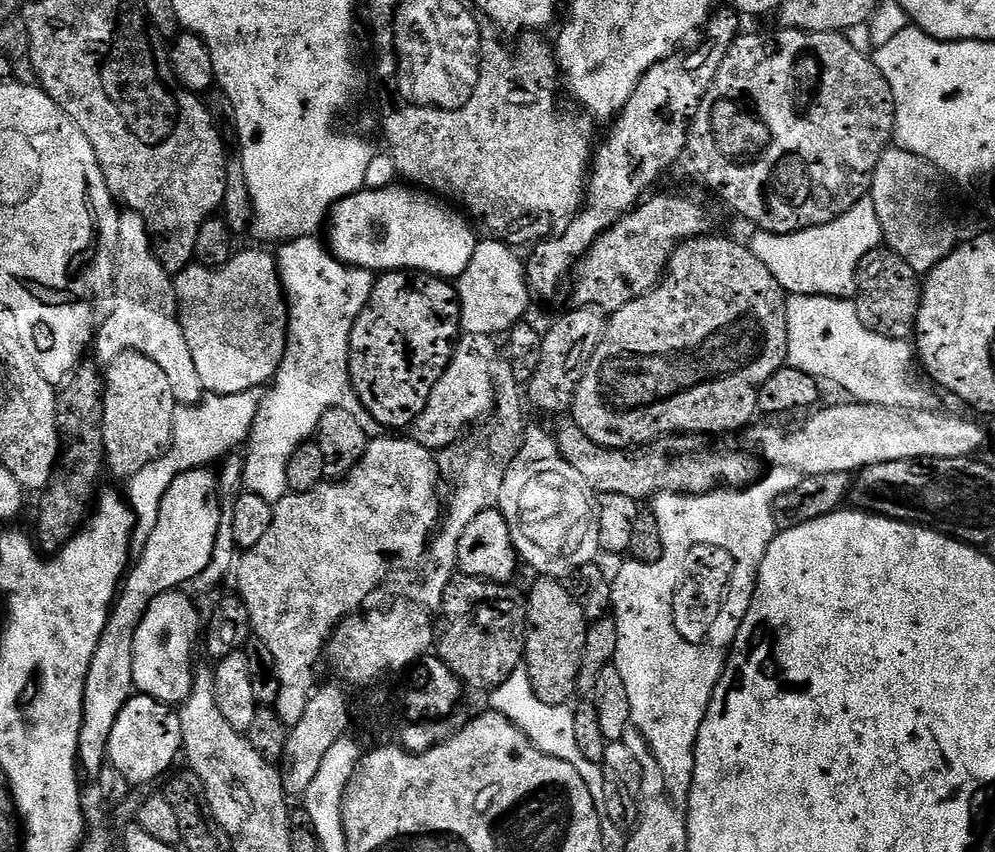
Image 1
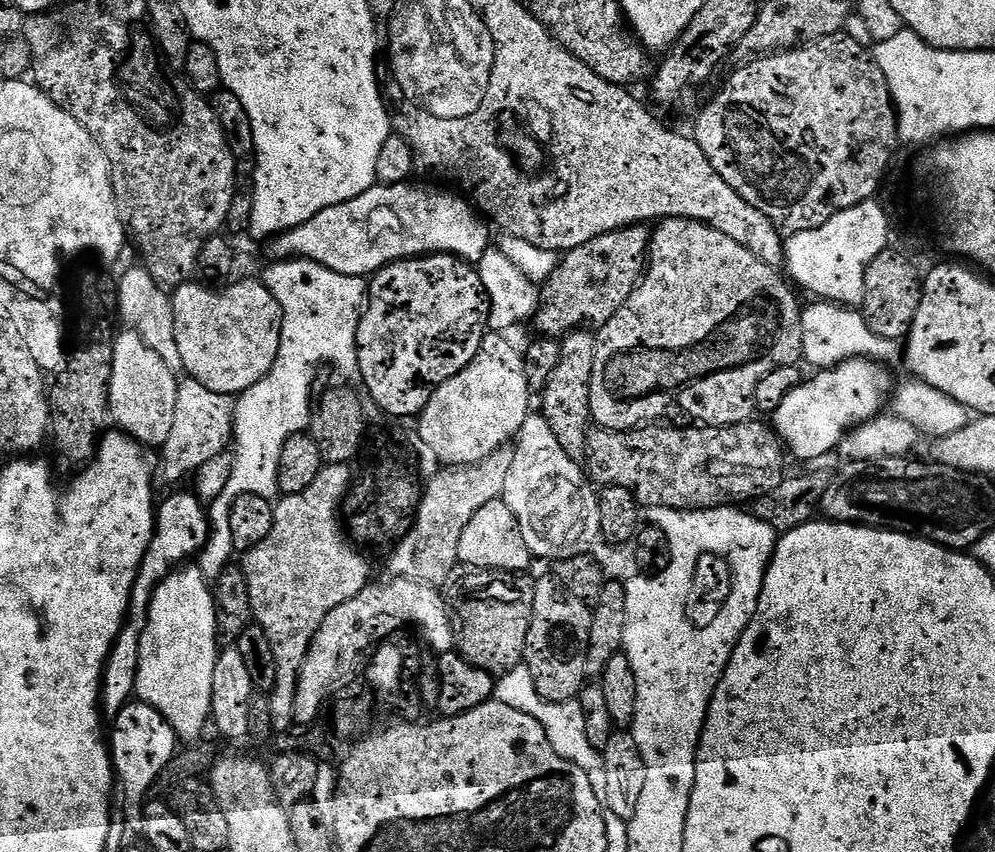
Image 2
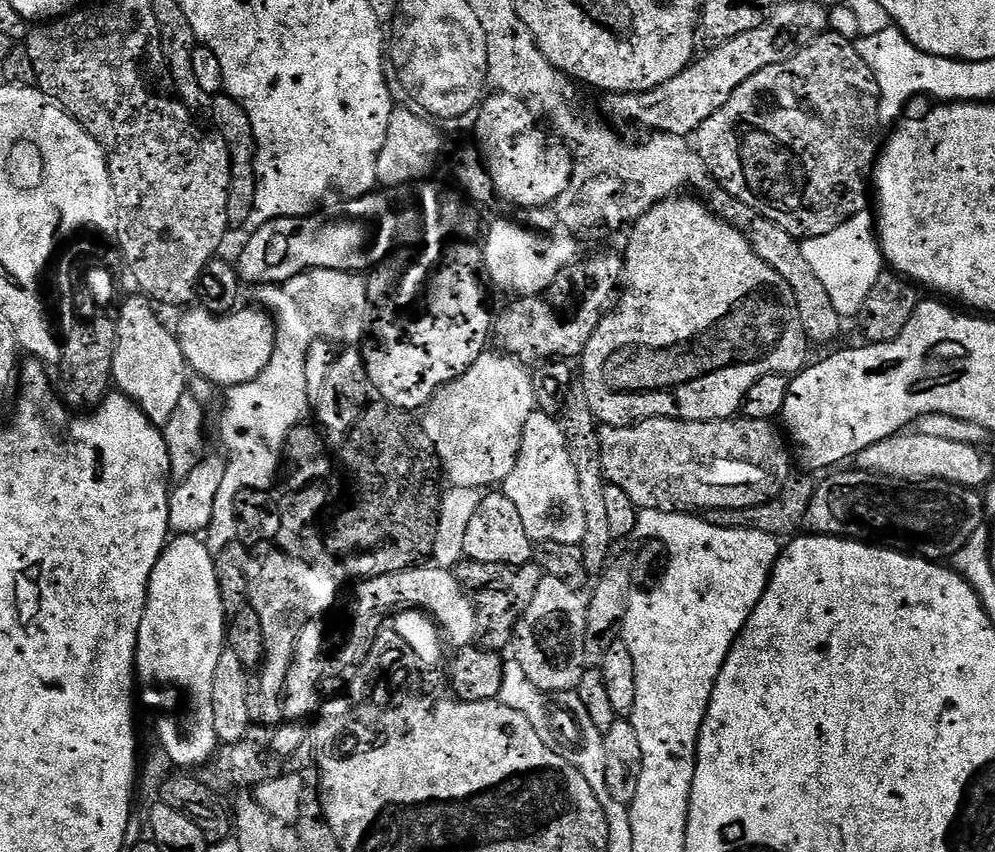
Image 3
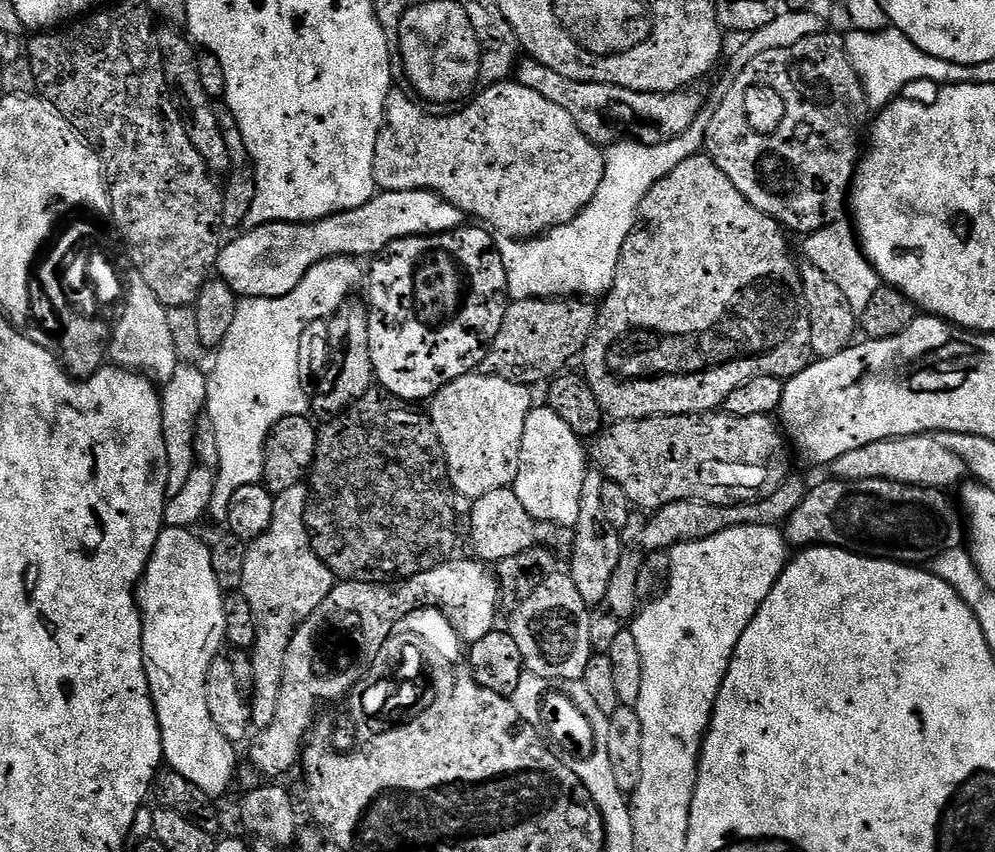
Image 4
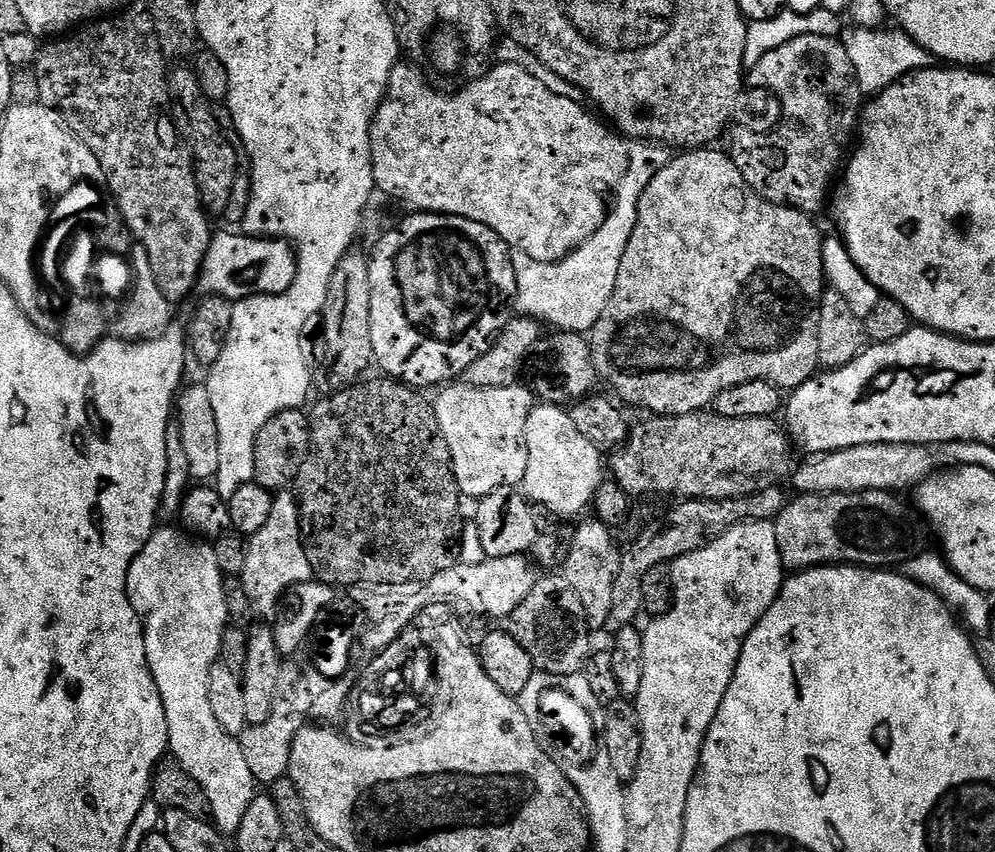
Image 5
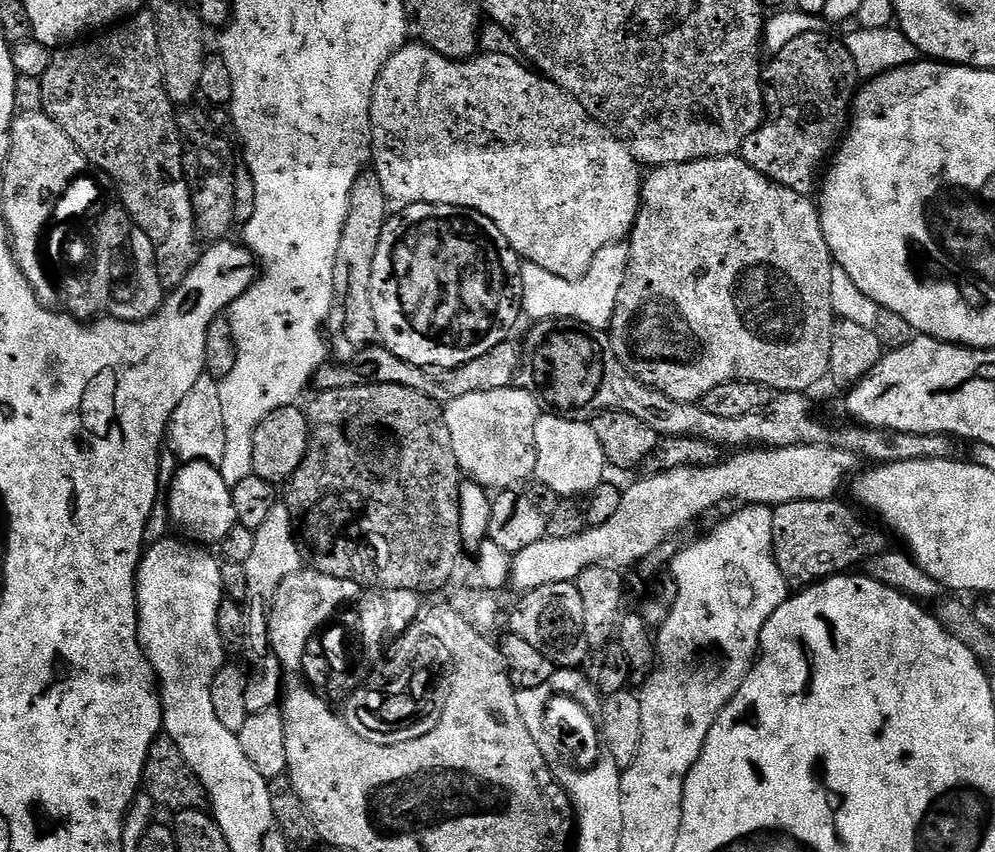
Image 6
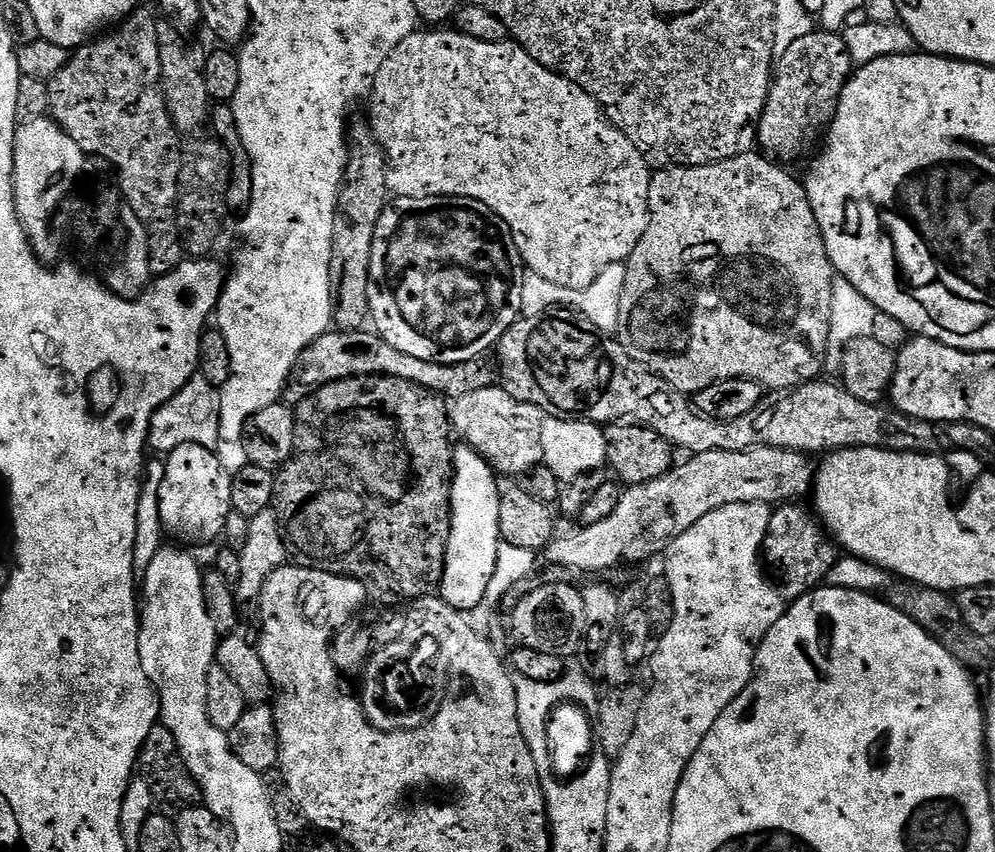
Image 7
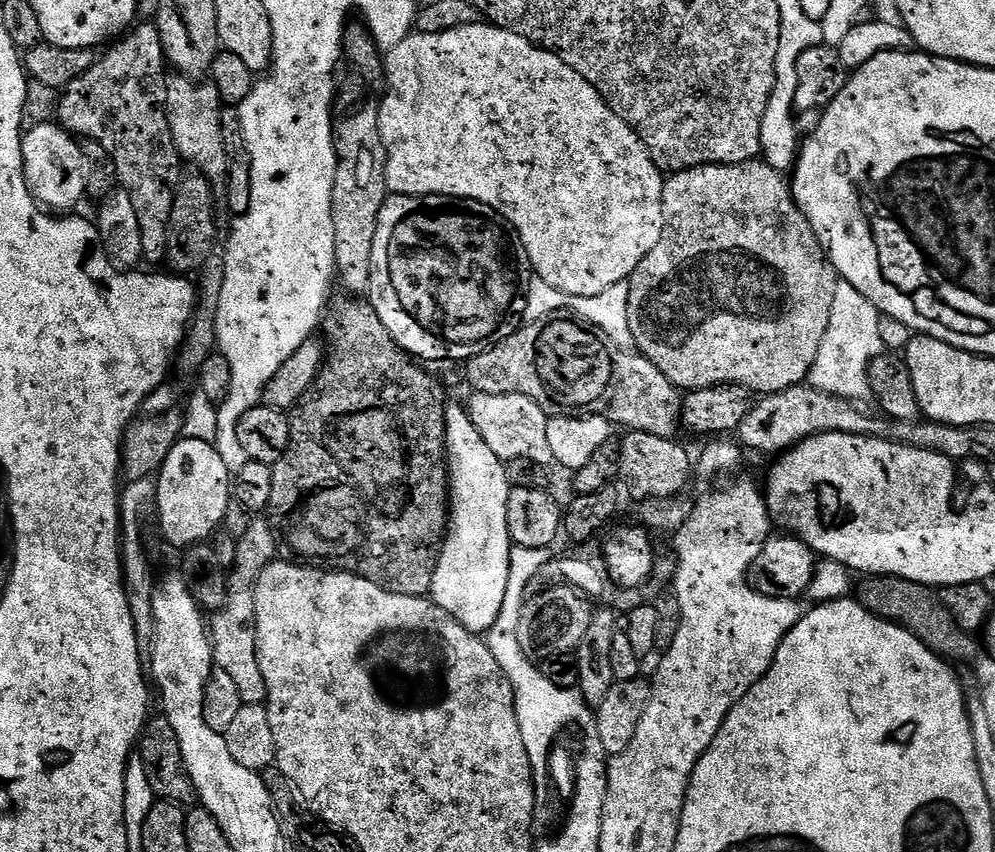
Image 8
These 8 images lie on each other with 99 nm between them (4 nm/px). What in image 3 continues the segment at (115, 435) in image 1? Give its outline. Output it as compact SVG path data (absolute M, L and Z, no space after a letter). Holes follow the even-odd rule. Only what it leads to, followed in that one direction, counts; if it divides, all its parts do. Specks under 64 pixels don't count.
M143 294L135 295L129 295L119 305L120 312L115 317L120 330L116 333L111 379L119 391L140 407L152 424L163 426L169 422L184 393L189 391L190 369L175 331L160 321L153 301Z

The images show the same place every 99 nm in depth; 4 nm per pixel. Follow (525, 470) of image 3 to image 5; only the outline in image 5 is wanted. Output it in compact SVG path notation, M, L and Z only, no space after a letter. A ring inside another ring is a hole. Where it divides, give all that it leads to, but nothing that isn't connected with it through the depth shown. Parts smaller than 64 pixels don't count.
M543 402L533 407L532 413L526 418L524 449L528 457L522 491L531 503L548 506L560 518L576 516L583 508L587 509L591 505L598 486L606 479L606 464L604 460L600 461L602 459L600 449L594 446L594 442L590 442L590 438L579 432L578 426L574 426L571 415L563 407Z

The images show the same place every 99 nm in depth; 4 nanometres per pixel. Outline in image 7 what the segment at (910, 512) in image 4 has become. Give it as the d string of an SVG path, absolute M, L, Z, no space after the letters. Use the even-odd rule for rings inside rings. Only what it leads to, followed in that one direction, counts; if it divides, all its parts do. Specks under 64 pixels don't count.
M789 502L779 505L773 511L762 549L767 575L786 589L789 601L802 598L807 592L821 587L827 581L830 570L834 570L838 559L836 541L828 535L824 525L811 511L803 512L800 506L799 503Z

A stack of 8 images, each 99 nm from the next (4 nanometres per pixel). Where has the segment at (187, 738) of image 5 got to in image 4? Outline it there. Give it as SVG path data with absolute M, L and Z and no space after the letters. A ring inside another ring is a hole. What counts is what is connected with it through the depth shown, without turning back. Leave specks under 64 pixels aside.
M165 527L161 532L158 542L154 546L152 556L148 560L148 565L144 571L144 579L138 585L138 603L140 611L144 618L144 633L142 634L142 650L144 651L144 669L146 670L146 678L150 686L150 694L152 701L156 707L158 714L158 726L162 734L162 746L164 747L163 763L167 765L171 771L182 774L182 778L186 778L192 784L198 786L198 790L202 790L209 798L217 798L228 787L234 784L237 779L238 761L236 762L237 749L222 734L222 730L218 730L218 726L214 726L214 718L210 718L210 710L206 707L206 670L210 670L210 662L214 662L216 657L221 655L222 649L225 647L226 641L224 631L226 630L226 614L222 614L222 606L224 605L225 593L218 586L218 578L214 578L214 566L212 565L212 549L206 543L203 544L195 531L187 528L169 528Z

